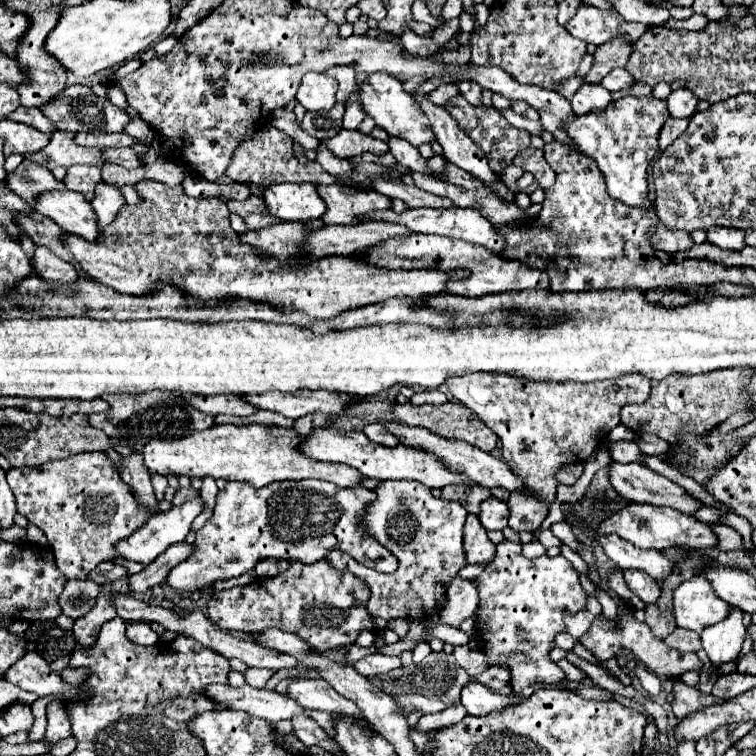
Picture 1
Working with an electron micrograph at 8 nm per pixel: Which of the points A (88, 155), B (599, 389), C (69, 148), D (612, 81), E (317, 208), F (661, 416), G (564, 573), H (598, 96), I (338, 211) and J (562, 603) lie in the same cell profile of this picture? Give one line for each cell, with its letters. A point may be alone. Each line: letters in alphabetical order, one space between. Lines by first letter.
A C
B
D
E
F
G J
H
I

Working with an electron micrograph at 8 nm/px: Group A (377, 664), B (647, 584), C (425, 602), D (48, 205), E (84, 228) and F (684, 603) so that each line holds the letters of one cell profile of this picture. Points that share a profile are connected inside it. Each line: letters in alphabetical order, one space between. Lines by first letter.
A
B
C
D E
F

